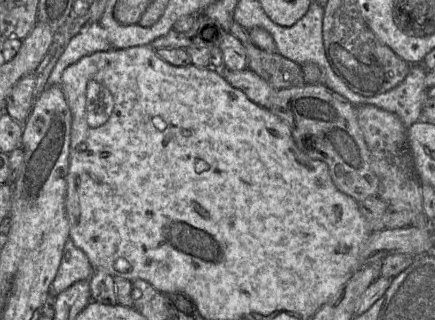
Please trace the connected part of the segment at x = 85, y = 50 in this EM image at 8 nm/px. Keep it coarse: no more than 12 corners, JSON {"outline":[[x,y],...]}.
{"outline":[[99,22],[70,40],[47,80],[60,85],[65,68],[112,45]]}

